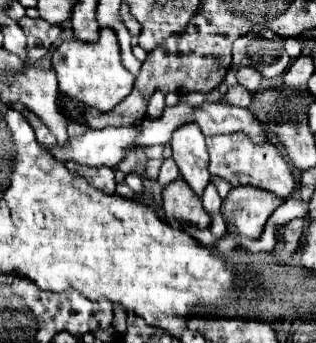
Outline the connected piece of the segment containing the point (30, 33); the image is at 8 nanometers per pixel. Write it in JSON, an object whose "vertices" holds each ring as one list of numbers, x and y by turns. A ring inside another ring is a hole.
{"vertices":[[23,17,23,19,19,19,19,27,23,29,23,33,27,37,29,63,39,61,51,49,51,45,57,41,57,37,61,33,59,27,53,27,43,19]]}

